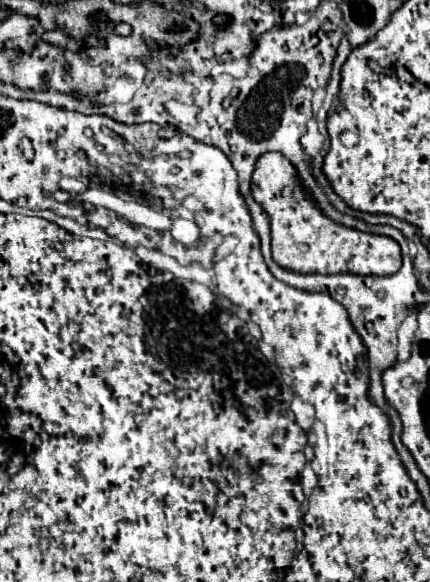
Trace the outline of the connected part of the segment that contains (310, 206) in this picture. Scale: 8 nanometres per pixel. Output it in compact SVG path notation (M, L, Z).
M267 152L259 158L253 182L253 198L263 206L271 218L271 252L273 260L291 272L299 274L395 274L401 268L401 248L389 236L361 232L343 224L337 224L311 198L297 176L297 168L279 152Z

